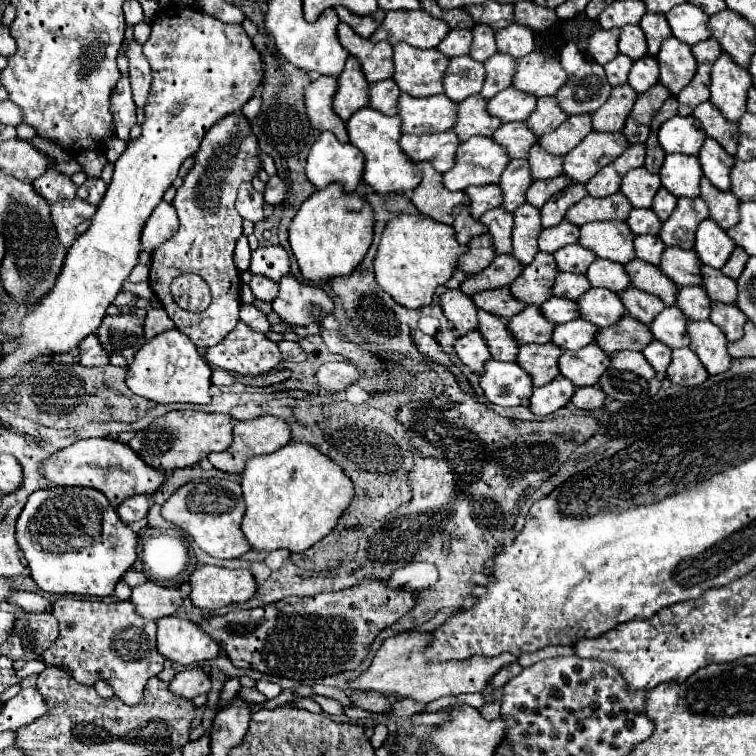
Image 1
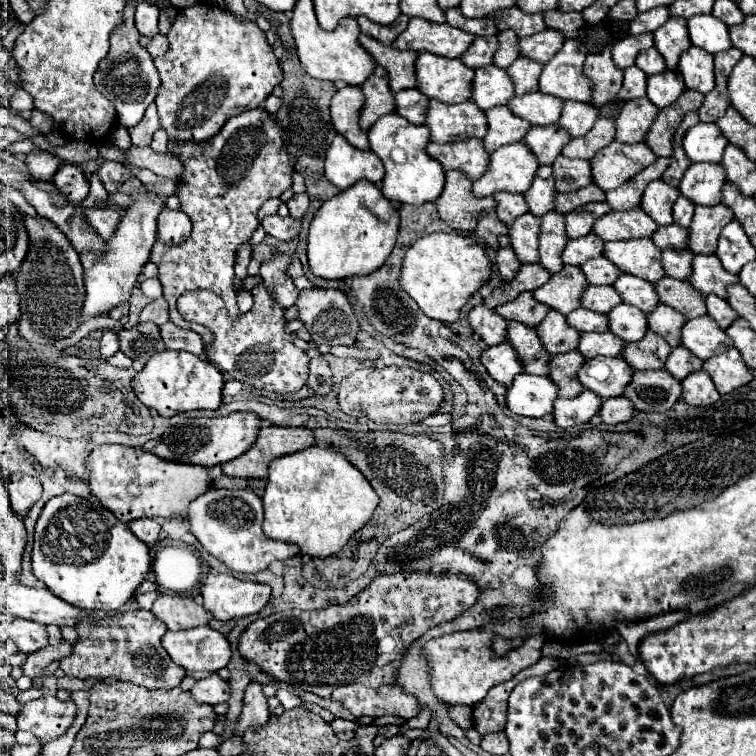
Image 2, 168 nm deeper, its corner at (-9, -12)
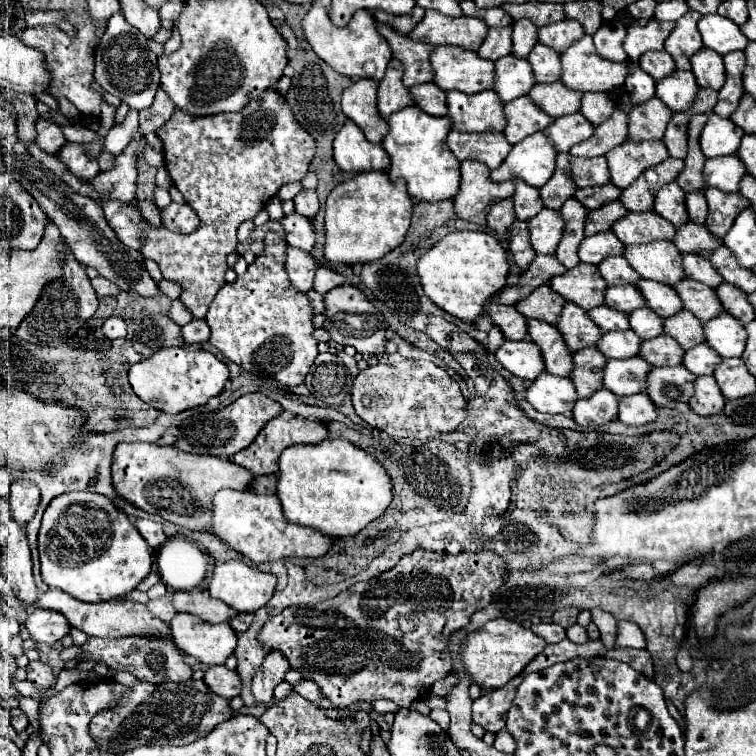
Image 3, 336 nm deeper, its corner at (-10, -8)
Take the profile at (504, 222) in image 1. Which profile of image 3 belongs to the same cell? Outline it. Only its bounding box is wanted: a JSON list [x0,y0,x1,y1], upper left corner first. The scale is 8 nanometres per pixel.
[529,208,563,254]

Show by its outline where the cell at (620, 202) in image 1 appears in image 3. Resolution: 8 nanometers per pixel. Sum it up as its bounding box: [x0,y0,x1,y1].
[613,210,675,244]

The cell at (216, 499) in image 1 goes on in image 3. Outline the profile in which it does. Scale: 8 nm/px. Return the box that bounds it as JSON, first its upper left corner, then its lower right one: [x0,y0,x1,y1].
[211,490,331,562]

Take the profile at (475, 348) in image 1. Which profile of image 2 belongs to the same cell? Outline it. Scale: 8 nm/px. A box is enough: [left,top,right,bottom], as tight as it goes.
[482,342,524,386]

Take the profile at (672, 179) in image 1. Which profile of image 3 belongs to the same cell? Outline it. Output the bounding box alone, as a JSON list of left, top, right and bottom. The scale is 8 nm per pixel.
[703,154,745,192]

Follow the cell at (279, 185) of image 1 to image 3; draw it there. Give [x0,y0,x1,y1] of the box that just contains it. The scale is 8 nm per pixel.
[295,190,319,218]

